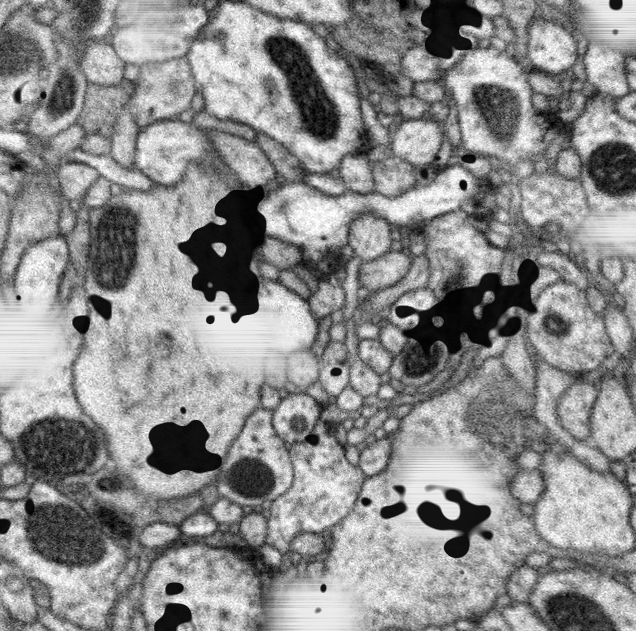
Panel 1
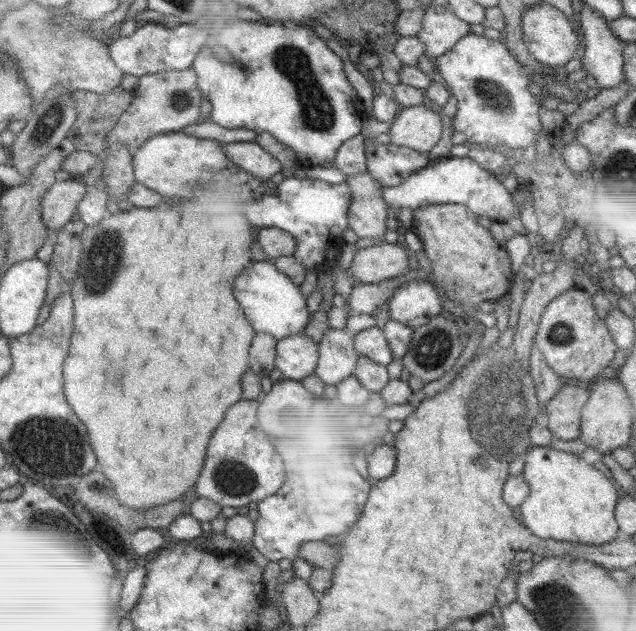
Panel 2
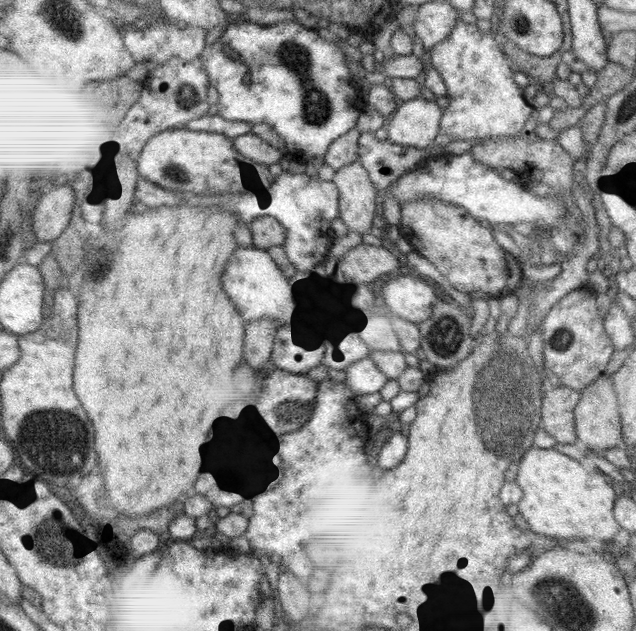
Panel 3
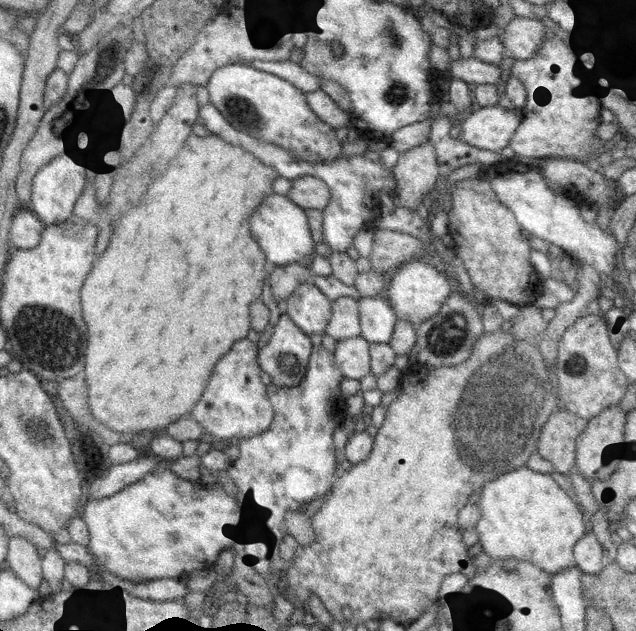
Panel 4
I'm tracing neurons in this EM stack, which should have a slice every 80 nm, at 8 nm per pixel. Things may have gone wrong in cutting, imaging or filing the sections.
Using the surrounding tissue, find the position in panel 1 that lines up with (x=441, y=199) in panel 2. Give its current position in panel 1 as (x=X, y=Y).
(x=440, y=207)

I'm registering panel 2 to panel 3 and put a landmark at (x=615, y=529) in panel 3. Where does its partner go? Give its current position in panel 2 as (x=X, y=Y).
(x=612, y=529)

